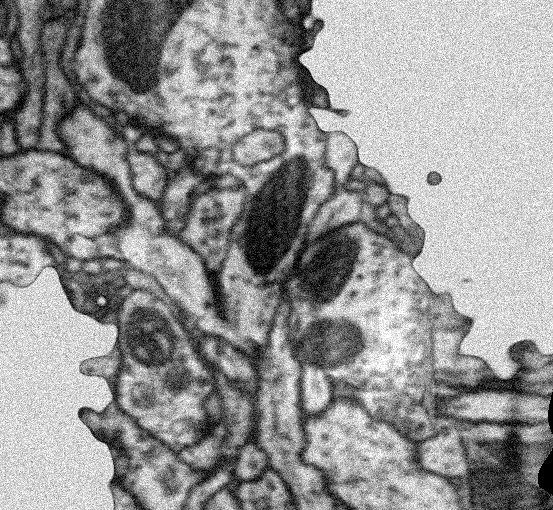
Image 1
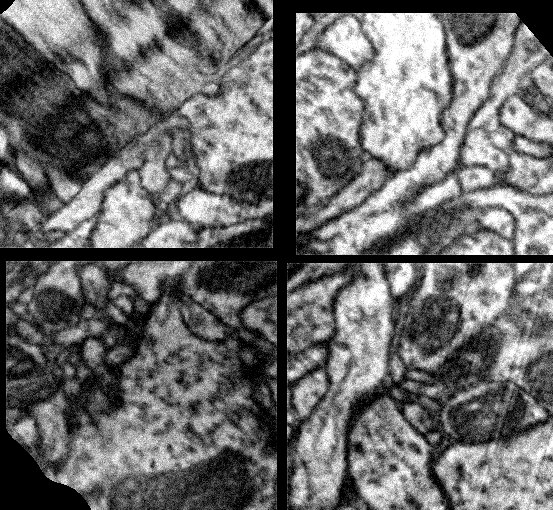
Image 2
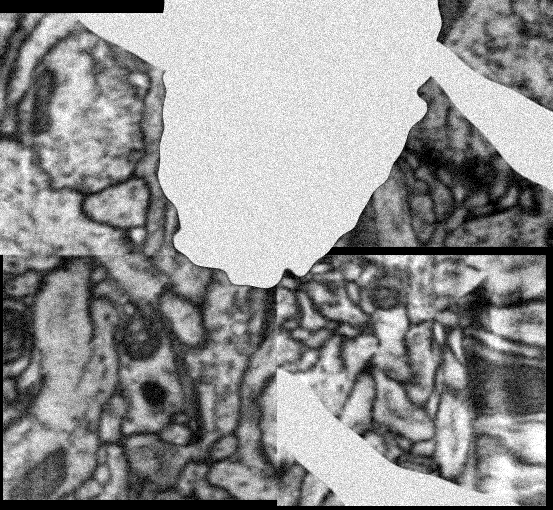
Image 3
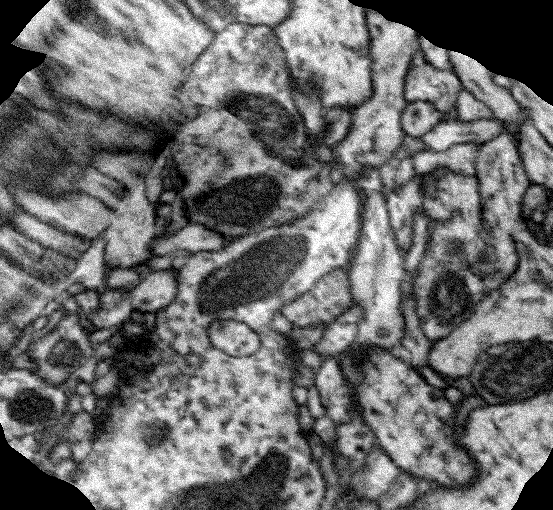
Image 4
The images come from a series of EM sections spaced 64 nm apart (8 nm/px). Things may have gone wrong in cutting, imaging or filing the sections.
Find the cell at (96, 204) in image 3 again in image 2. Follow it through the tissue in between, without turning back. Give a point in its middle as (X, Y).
(344, 37)

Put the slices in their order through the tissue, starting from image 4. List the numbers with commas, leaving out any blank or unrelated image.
4, 1, 2, 3

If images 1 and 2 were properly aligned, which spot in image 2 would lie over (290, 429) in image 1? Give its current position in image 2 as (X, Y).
(422, 164)

